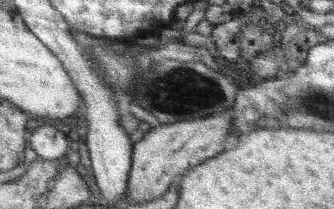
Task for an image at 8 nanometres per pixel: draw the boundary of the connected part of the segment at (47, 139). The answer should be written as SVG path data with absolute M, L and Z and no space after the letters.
M51 124L42 125L31 132L31 147L39 156L39 159L54 160L65 155L67 139L61 133L60 127Z

